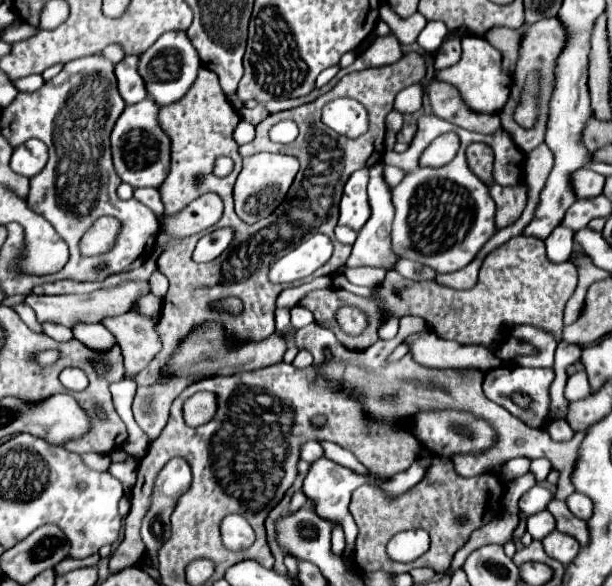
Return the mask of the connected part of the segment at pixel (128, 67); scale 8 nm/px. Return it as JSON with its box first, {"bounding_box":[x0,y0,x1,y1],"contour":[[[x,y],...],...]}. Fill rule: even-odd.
{"bounding_box":[115,56,147,104],"contour":[[[125,56],[121,62],[115,64],[115,78],[117,78],[117,88],[125,104],[135,104],[147,98],[147,90],[143,86],[143,80],[135,72],[139,56]]]}

